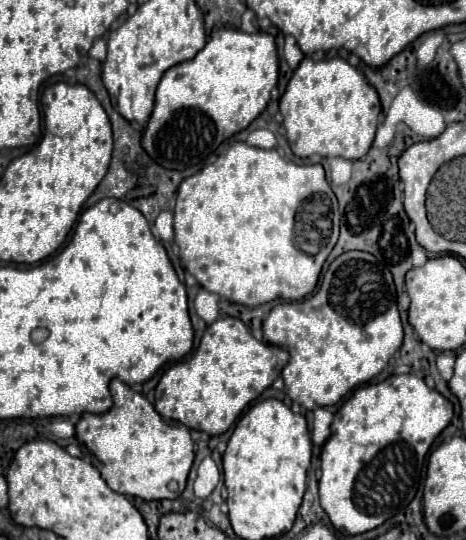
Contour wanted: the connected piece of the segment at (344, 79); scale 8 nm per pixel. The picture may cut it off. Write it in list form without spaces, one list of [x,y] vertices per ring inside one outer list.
[[[303,58],[287,82],[285,94],[279,100],[279,110],[287,130],[287,142],[295,156],[307,158],[319,154],[359,160],[373,144],[381,102],[375,88],[347,60],[333,58],[313,62],[311,58]]]

